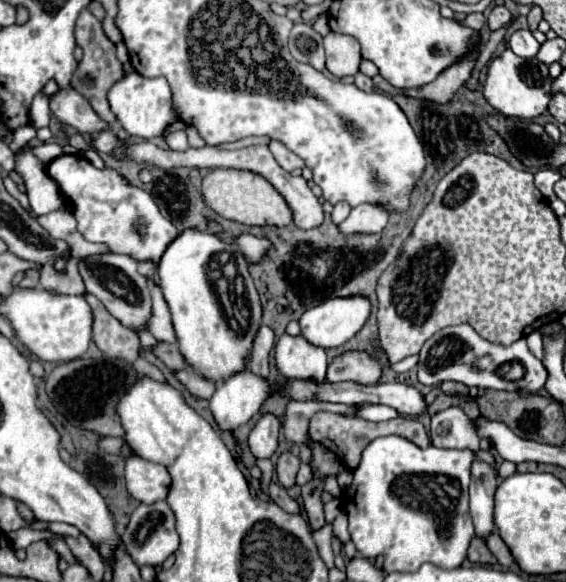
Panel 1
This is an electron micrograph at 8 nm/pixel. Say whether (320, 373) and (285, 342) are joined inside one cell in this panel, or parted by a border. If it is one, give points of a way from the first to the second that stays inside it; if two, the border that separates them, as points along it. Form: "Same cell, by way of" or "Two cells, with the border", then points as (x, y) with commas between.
Same cell, by way of (287, 360)

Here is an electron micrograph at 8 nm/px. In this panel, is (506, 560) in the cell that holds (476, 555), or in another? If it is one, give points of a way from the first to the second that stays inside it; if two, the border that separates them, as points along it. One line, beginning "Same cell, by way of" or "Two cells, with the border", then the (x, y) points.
Two cells, with the border (485, 539), (485, 543), (488, 547), (488, 550), (490, 550), (490, 552), (492, 552), (492, 554), (495, 556), (495, 559), (497, 559), (498, 566)

